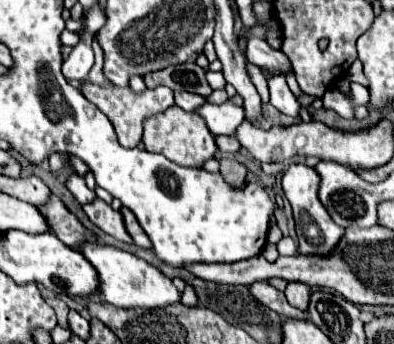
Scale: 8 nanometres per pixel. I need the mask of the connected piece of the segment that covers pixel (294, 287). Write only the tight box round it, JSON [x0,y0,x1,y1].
[285,282,313,312]

